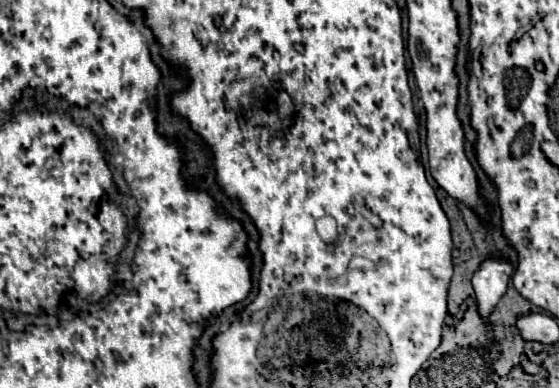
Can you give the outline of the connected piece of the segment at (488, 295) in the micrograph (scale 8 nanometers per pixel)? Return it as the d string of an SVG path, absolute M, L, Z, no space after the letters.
M488 259L482 263L478 273L472 277L472 287L476 293L478 315L484 323L490 325L490 315L506 293L506 283L510 281L512 265L504 259Z

